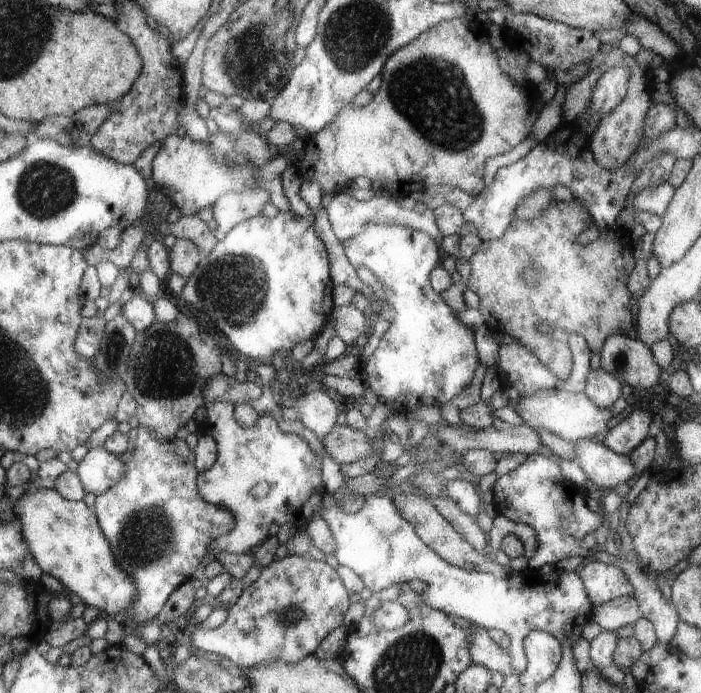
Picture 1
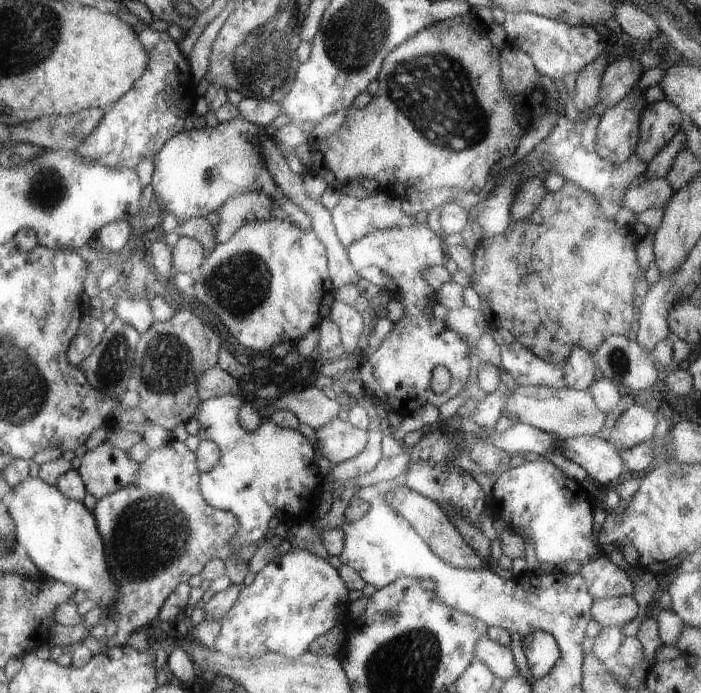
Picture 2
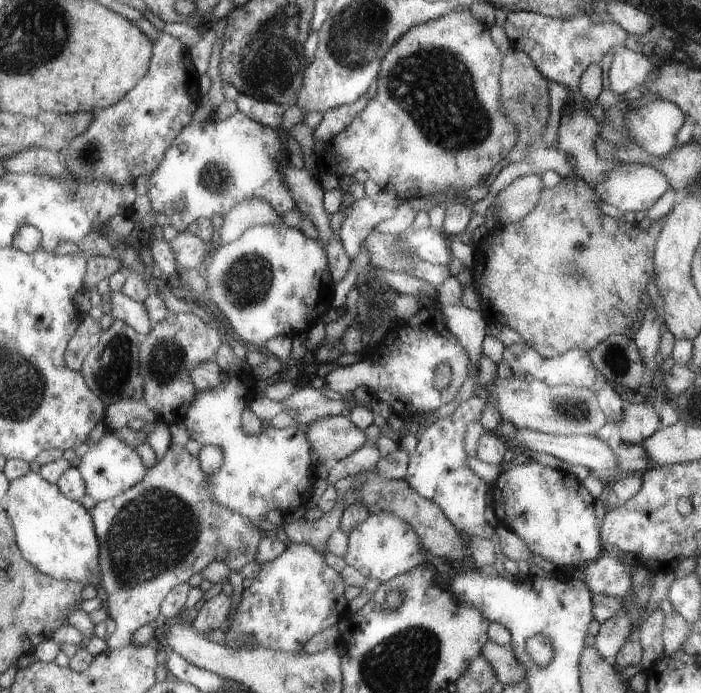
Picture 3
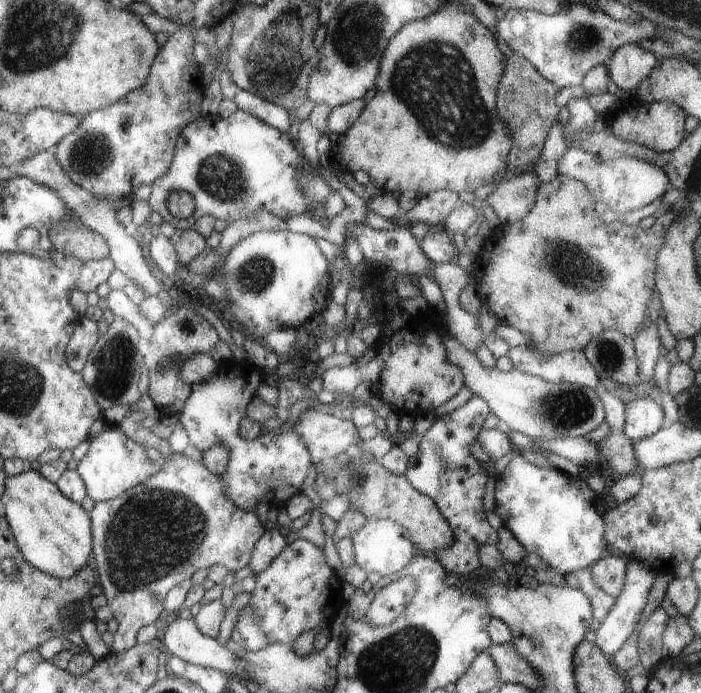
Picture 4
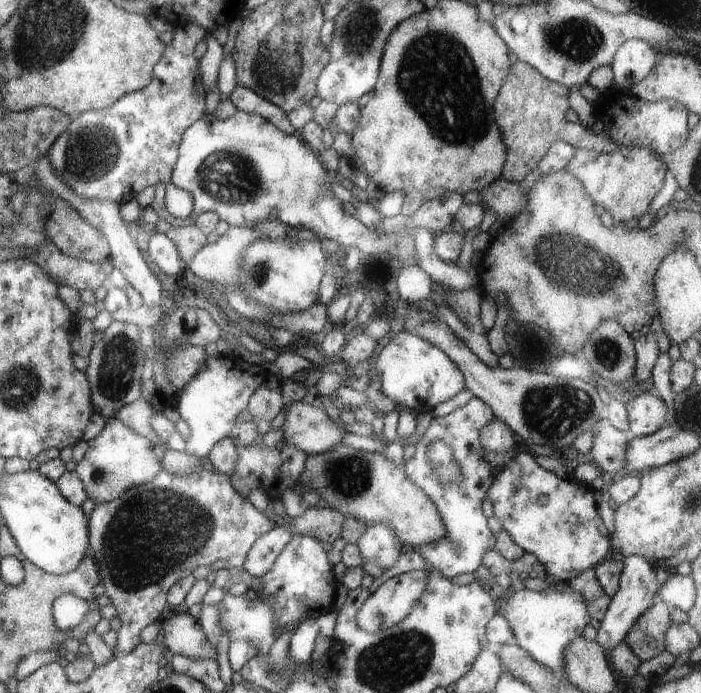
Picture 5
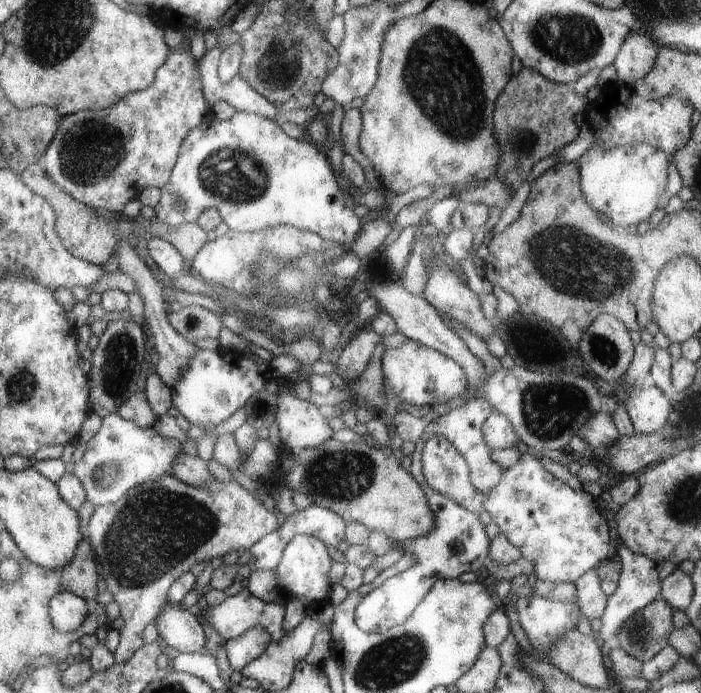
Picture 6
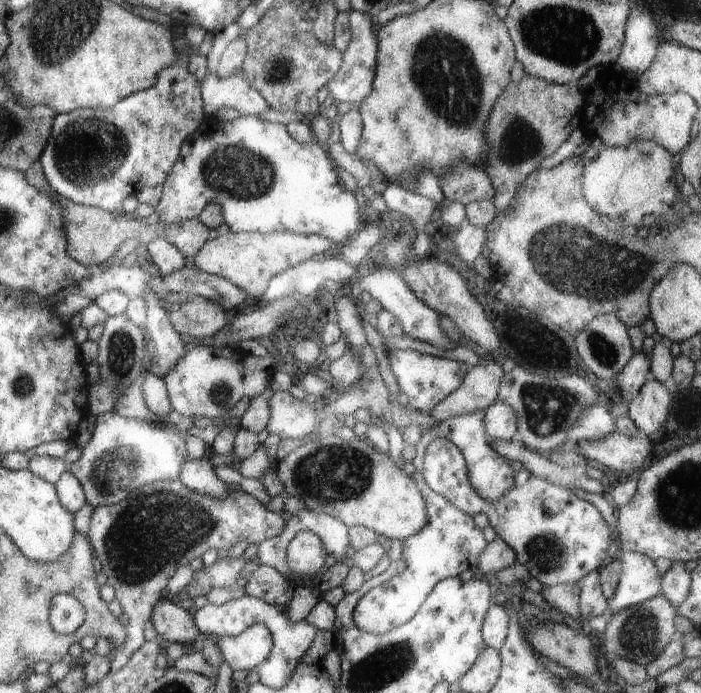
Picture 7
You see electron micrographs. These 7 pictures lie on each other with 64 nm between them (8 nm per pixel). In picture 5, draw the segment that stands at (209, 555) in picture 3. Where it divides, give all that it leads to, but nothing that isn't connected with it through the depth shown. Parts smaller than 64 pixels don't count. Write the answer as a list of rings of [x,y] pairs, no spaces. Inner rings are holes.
[[[202,466],[196,473],[188,475],[173,476],[163,470],[146,483],[129,488],[120,497],[95,505],[87,518],[87,542],[98,566],[104,594],[109,597],[121,621],[112,650],[114,658],[131,652],[140,643],[139,632],[147,624],[159,621],[166,605],[165,593],[174,582],[191,574],[197,566],[207,566],[218,560],[227,560],[230,571],[238,570],[252,544],[276,522],[244,499],[226,474],[211,474]]]

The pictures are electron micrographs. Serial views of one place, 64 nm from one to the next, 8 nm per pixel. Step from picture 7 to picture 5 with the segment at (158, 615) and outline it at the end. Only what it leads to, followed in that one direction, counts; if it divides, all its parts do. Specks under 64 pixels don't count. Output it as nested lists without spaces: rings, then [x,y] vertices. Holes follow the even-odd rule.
[[[174,612],[157,622],[165,651],[194,659],[215,659],[215,644],[205,638],[196,618]]]

